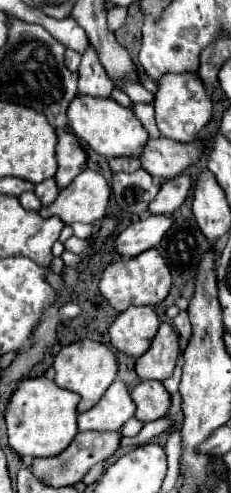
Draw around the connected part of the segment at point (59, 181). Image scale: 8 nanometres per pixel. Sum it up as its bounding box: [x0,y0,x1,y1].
[55,130,85,190]

